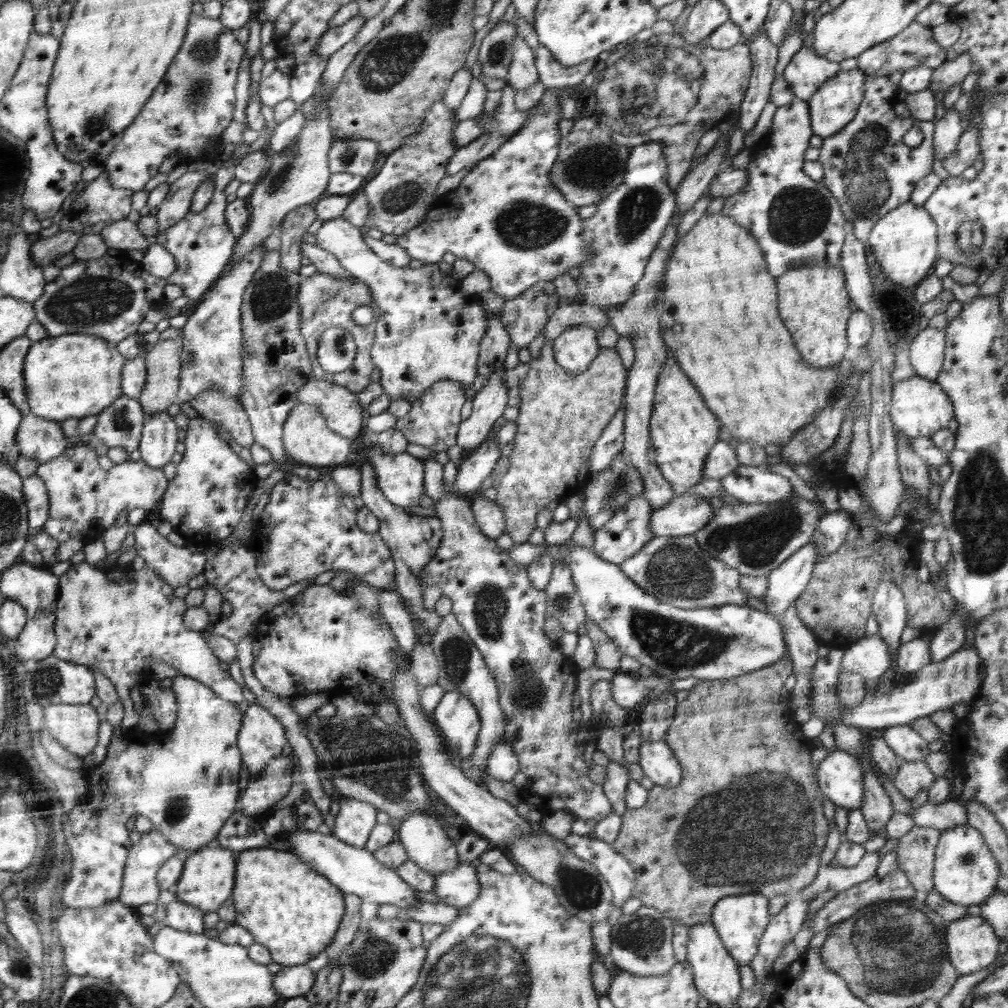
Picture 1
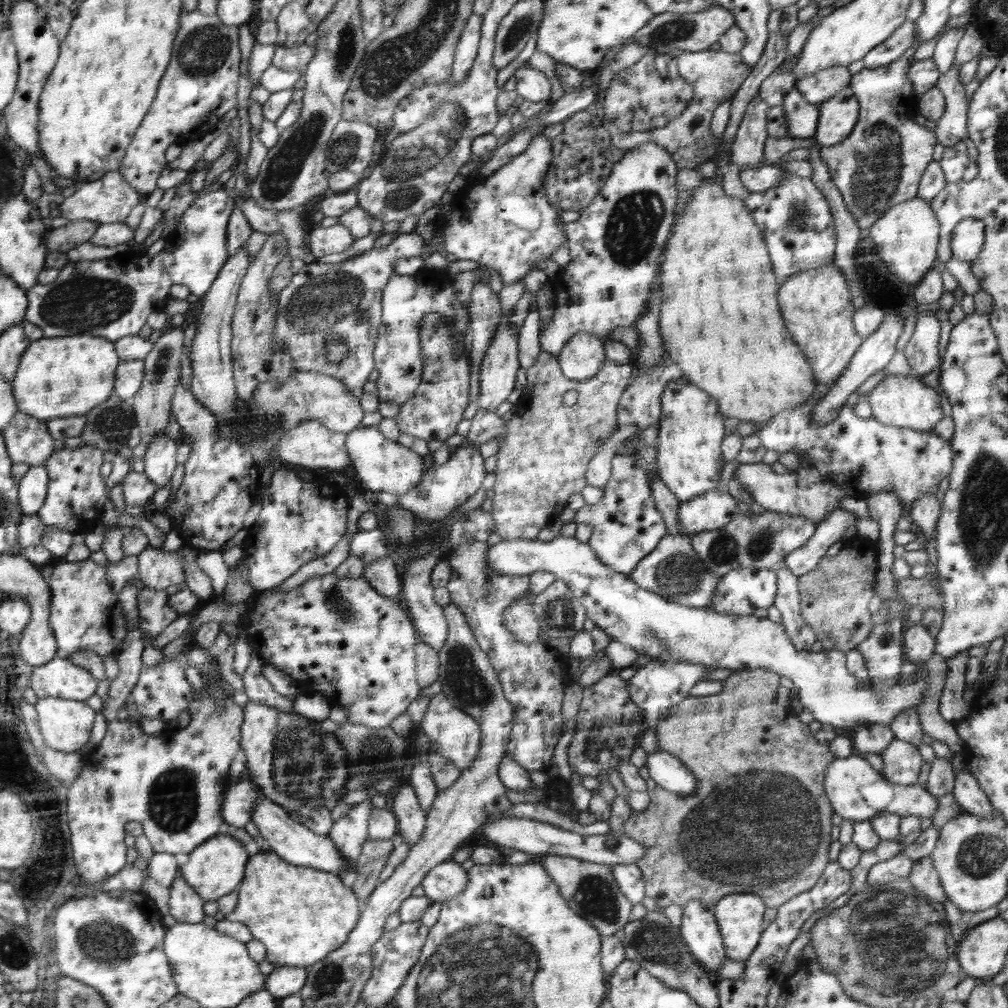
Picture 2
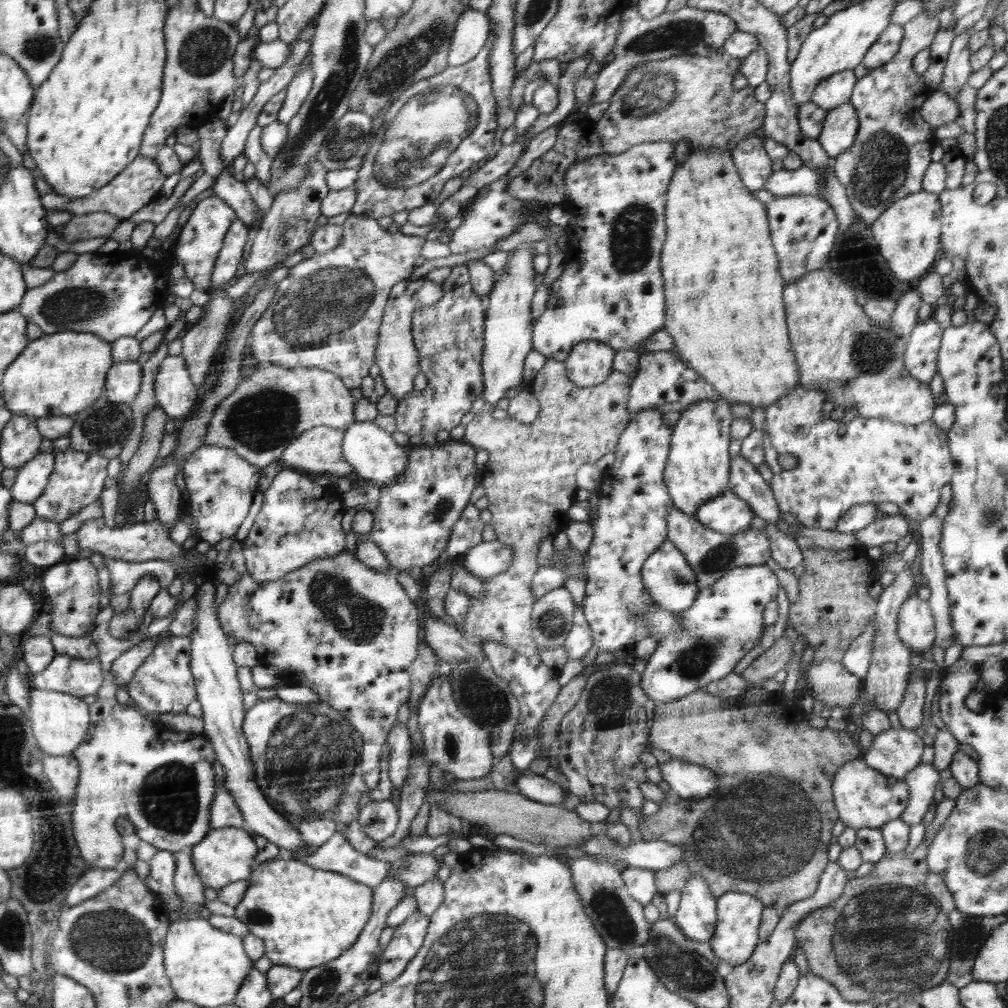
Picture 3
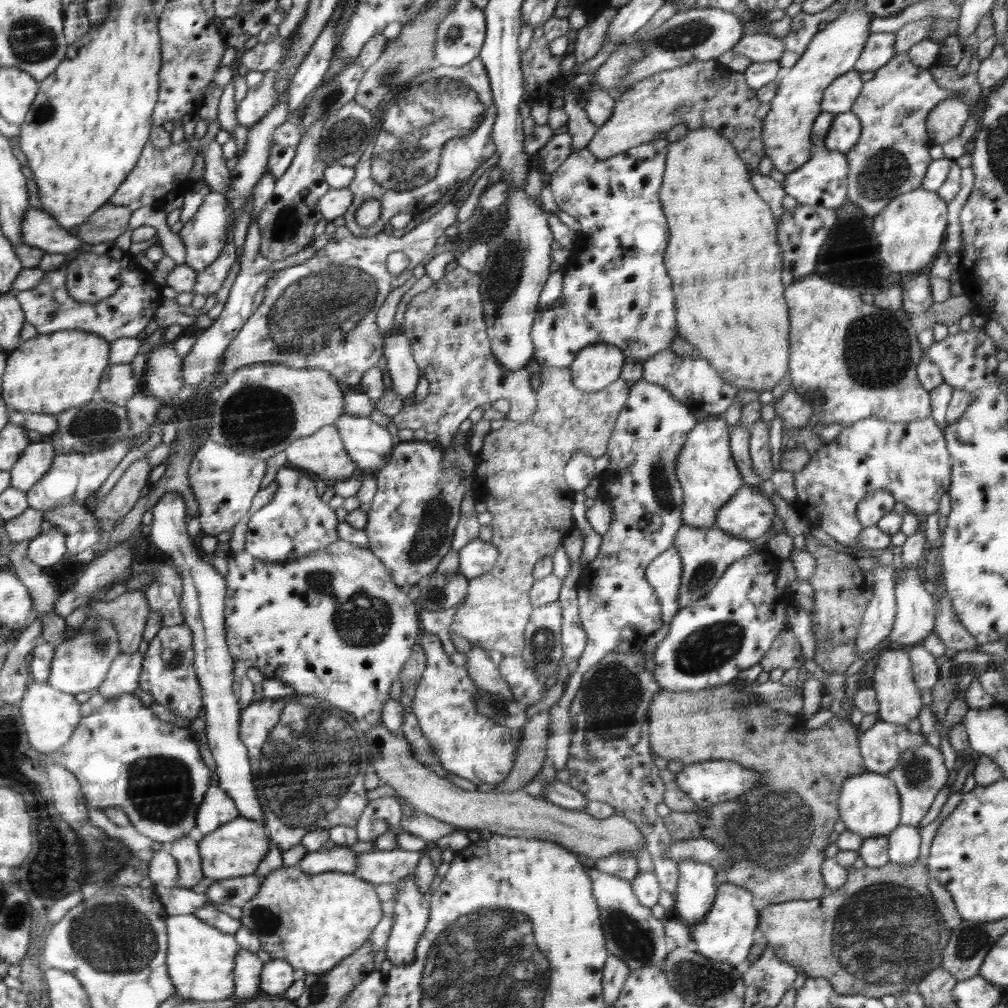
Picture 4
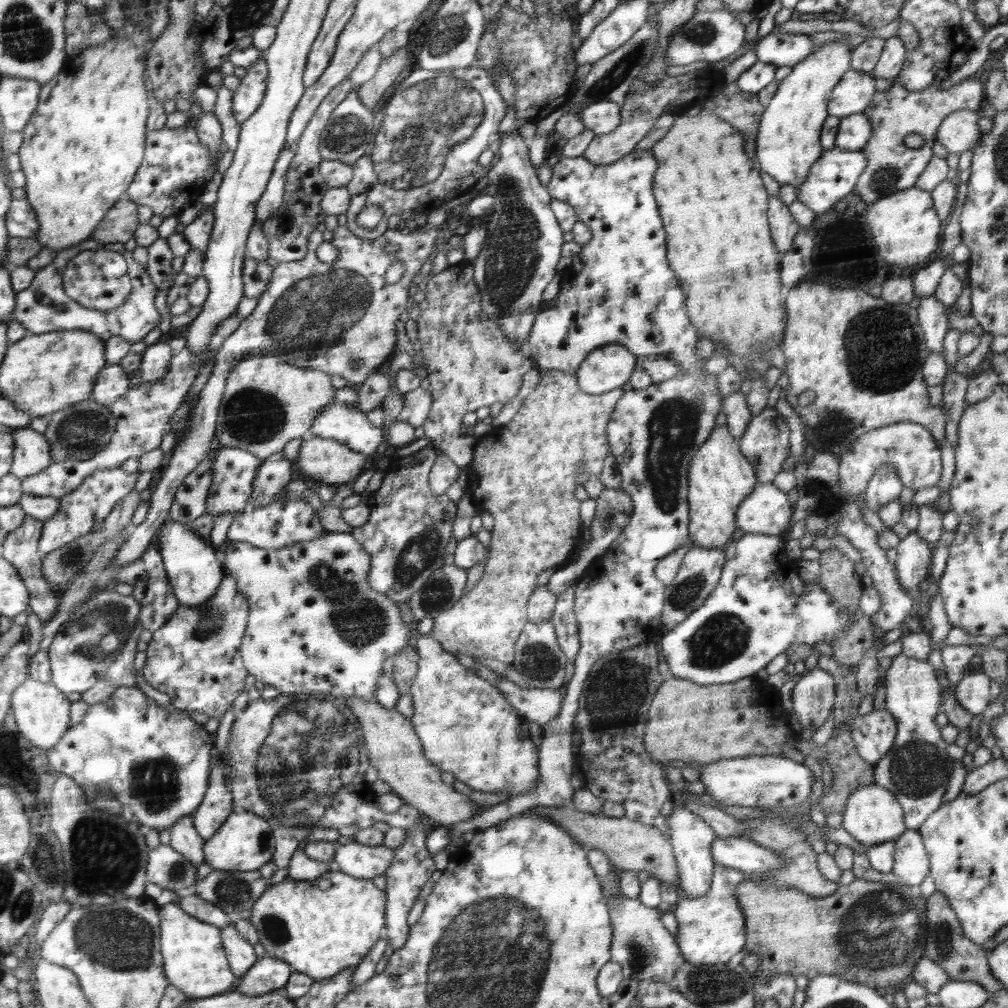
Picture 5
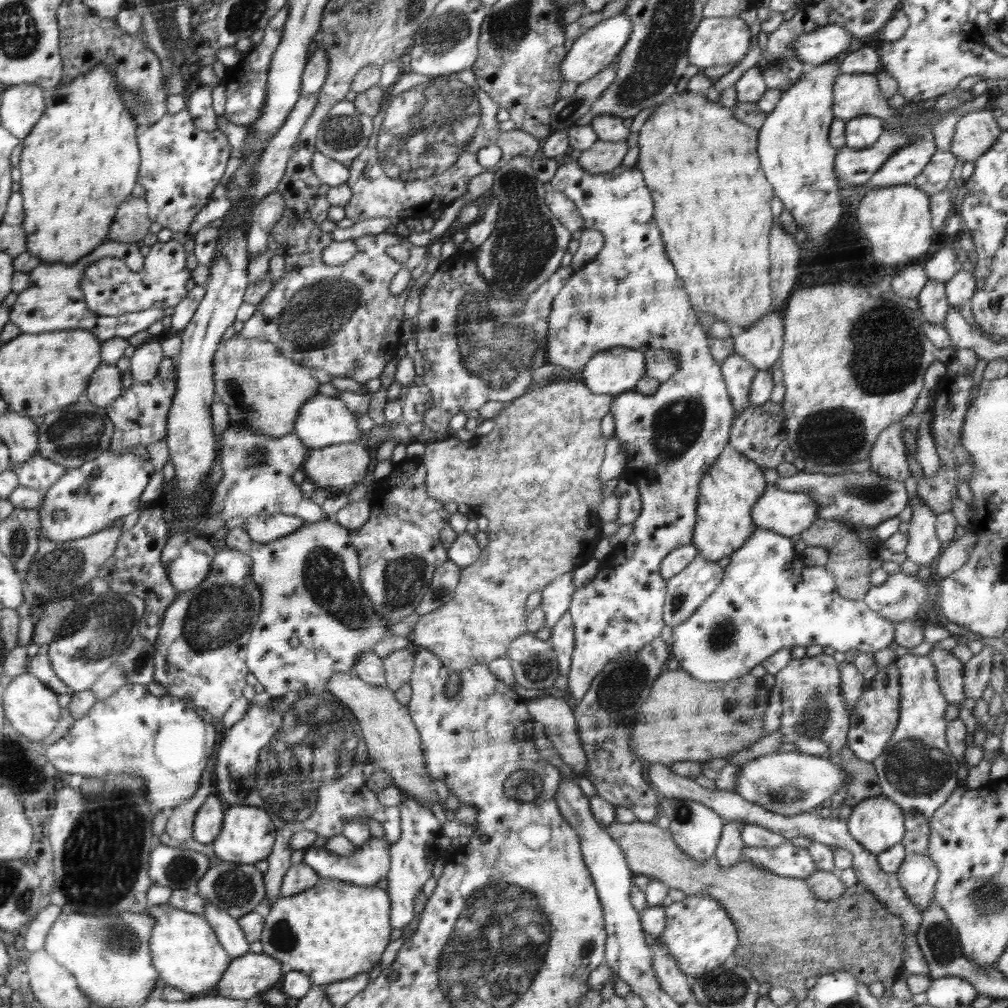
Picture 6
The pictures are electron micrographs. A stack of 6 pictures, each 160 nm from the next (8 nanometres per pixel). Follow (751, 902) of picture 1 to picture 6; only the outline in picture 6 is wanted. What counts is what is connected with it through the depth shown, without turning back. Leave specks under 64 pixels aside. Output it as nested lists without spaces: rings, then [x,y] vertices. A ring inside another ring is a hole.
[[[743,820],[726,821],[715,850],[716,860],[722,869],[728,869],[741,860],[742,849],[745,847],[741,839],[741,830],[745,824]],[[690,896],[664,907],[666,926],[658,940],[664,944],[664,950],[675,958],[679,969],[691,978],[703,976],[718,969],[727,958],[734,955],[738,947],[738,934],[735,924],[722,906],[712,896]]]

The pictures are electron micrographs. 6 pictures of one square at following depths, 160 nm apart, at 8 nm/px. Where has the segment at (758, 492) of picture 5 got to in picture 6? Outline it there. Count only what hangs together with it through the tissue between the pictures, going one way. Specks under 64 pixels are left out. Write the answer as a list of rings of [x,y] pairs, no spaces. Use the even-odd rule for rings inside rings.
[[[768,484],[765,491],[756,501],[751,510],[752,523],[756,524],[757,529],[772,530],[777,534],[782,534],[786,537],[799,535],[812,526],[819,516],[816,516],[816,511],[819,506],[816,501],[807,494],[801,492],[788,492],[787,490],[780,490],[774,484]]]

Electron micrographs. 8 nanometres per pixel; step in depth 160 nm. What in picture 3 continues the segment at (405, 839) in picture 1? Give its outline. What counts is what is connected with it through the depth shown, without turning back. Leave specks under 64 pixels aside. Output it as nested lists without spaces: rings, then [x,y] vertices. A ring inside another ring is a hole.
[[[395,724],[395,728],[388,733],[387,740],[391,751],[389,752],[389,777],[396,788],[402,790],[409,771],[413,736],[409,734],[407,725]]]

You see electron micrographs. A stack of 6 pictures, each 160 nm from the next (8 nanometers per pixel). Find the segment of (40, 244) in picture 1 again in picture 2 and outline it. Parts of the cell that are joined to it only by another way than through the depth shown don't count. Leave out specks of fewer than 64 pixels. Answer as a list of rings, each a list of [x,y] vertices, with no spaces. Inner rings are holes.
[[[93,220],[70,221],[57,229],[52,229],[47,238],[48,250],[67,253],[78,245],[91,240],[100,224]]]

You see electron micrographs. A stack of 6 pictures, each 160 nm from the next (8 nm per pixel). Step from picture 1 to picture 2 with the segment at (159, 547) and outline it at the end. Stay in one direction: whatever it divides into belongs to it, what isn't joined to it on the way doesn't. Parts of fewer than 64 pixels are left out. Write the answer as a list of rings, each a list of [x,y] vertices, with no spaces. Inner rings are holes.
[[[148,545],[138,554],[138,573],[142,578],[142,586],[152,590],[165,590],[168,586],[176,586],[185,581],[185,560],[176,550],[164,552],[161,548]]]

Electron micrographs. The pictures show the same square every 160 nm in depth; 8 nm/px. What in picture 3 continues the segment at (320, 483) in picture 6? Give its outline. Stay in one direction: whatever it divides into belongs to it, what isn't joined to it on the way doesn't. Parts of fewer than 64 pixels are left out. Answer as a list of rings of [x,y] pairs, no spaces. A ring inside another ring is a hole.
[[[325,425],[318,426],[290,442],[283,450],[280,459],[286,466],[291,466],[293,469],[308,468],[308,472],[312,473],[336,472],[336,479],[346,479],[348,472],[352,472],[352,466],[343,458],[342,444],[345,436],[346,430],[344,429],[334,429]]]

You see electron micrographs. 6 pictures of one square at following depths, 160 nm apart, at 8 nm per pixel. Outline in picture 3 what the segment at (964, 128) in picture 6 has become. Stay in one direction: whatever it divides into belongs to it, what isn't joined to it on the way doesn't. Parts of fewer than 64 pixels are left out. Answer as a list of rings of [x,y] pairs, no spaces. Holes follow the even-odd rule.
[[[934,90],[920,109],[921,117],[933,130],[937,126],[944,126],[960,116],[959,106],[955,99],[940,90]]]

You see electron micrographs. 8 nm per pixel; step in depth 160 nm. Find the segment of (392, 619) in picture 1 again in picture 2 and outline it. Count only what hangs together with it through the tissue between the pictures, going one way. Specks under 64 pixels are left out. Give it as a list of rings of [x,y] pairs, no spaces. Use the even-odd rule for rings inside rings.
[[[389,556],[377,558],[374,562],[364,565],[362,575],[372,587],[387,595],[388,598],[399,598],[401,584],[394,561]]]

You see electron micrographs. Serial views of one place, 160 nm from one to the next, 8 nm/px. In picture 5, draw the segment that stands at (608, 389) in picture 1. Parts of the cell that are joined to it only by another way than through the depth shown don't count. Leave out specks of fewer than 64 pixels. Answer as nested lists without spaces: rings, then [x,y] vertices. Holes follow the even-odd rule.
[[[549,370],[547,374],[541,377],[540,382],[537,384],[536,389],[526,396],[526,399],[523,400],[522,406],[518,410],[518,414],[512,418],[512,421],[506,426],[501,426],[500,428],[494,428],[491,432],[484,434],[480,437],[477,443],[474,446],[474,451],[472,454],[472,461],[466,469],[456,466],[454,462],[447,455],[444,455],[442,452],[438,452],[438,457],[435,459],[435,465],[431,467],[430,473],[430,487],[433,492],[436,494],[444,494],[446,490],[450,488],[450,485],[460,478],[465,478],[466,483],[470,486],[472,494],[474,496],[474,504],[478,508],[479,512],[488,510],[490,514],[494,517],[494,528],[490,534],[492,535],[492,541],[488,549],[488,558],[487,563],[484,566],[484,573],[476,584],[468,593],[462,594],[458,599],[458,602],[450,607],[448,610],[444,609],[442,611],[435,612],[431,614],[433,616],[434,626],[430,635],[432,635],[436,640],[443,645],[443,649],[456,655],[457,653],[467,654],[470,656],[479,656],[483,658],[493,658],[504,662],[507,665],[515,660],[515,644],[519,640],[520,633],[523,632],[526,628],[526,602],[529,602],[528,598],[531,598],[532,588],[536,588],[536,578],[540,578],[540,573],[548,570],[548,568],[556,568],[556,566],[562,566],[570,560],[572,556],[572,550],[576,550],[576,546],[581,544],[583,546],[584,539],[576,538],[580,536],[582,532],[582,524],[580,524],[580,500],[576,500],[574,496],[574,490],[576,490],[576,468],[578,464],[582,462],[584,467],[580,467],[580,474],[600,475],[604,474],[604,466],[608,466],[608,454],[612,454],[612,446],[608,442],[608,432],[607,425],[610,423],[610,418],[613,413],[613,410],[616,407],[616,403],[620,398],[623,398],[623,395],[626,393],[626,388],[610,390],[602,395],[592,395],[587,394],[585,391],[580,390],[578,380],[575,378],[575,375],[572,373],[564,373],[561,370]]]

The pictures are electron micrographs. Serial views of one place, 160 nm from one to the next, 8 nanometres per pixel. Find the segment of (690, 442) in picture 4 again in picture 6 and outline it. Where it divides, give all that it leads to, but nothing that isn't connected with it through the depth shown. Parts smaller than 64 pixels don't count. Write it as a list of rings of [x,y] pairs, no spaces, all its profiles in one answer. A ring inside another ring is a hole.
[[[728,442],[716,464],[700,479],[696,528],[691,541],[698,555],[712,562],[725,562],[752,537],[757,528],[752,523],[751,510],[767,485],[763,471]]]

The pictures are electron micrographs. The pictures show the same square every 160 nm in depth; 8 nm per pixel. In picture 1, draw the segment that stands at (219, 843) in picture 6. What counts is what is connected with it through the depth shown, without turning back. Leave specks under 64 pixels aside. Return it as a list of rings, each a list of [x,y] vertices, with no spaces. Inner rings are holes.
[[[215,843],[192,851],[185,860],[181,878],[173,887],[175,896],[186,905],[198,907],[204,914],[218,911],[234,893],[238,858],[239,851],[230,850]]]

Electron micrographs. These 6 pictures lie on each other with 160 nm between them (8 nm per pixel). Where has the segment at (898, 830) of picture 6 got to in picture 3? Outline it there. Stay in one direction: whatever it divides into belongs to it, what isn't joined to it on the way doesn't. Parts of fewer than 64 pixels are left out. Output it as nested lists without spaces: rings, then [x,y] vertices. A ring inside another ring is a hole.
[[[862,756],[840,766],[834,773],[831,791],[839,820],[853,829],[880,828],[898,818],[908,806],[908,785],[870,768]]]

